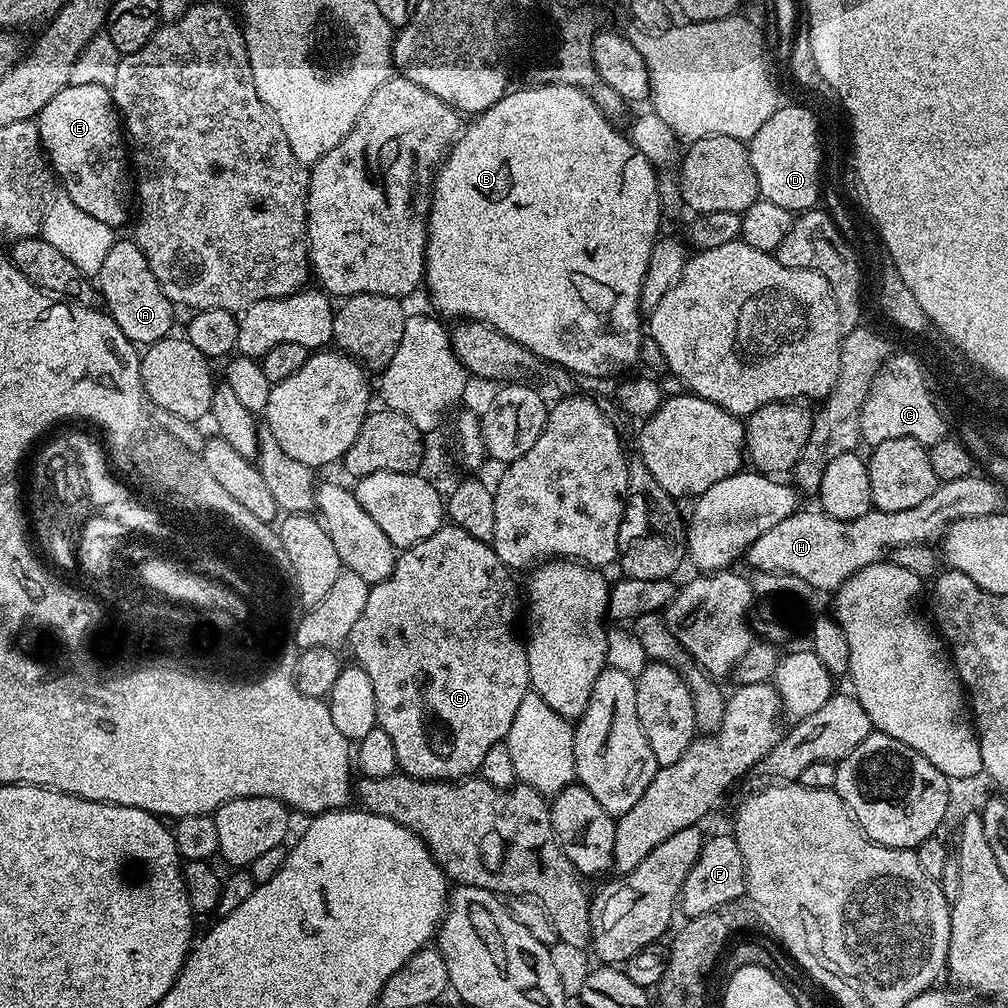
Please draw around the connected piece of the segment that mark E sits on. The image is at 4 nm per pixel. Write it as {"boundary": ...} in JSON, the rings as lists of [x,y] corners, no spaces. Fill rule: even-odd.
{"boundary":[[[68,84],[46,106],[42,106],[38,117],[40,143],[51,170],[64,183],[63,195],[78,206],[78,210],[86,210],[98,222],[106,222],[113,230],[128,216],[128,180],[130,184],[130,164],[126,159],[126,140],[122,135],[122,121],[112,101],[112,93],[98,85]]]}

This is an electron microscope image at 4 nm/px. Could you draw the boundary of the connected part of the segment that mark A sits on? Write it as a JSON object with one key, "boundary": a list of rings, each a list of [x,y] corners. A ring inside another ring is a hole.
{"boundary":[[[133,239],[113,241],[102,262],[96,283],[106,302],[104,306],[109,316],[132,344],[147,346],[164,339],[173,331],[175,305],[166,298],[150,270],[146,256]]]}

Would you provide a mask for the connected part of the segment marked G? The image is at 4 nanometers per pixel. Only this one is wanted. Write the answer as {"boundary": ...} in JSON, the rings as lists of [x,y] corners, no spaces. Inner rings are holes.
{"boundary":[[[442,526],[434,534],[430,534],[430,538],[426,538],[422,542],[418,542],[414,546],[403,549],[397,555],[396,565],[390,574],[390,578],[386,578],[382,582],[371,585],[369,597],[366,599],[366,606],[362,609],[362,614],[359,615],[353,629],[347,640],[347,647],[352,647],[352,652],[356,655],[355,663],[362,670],[366,670],[366,675],[370,678],[370,682],[374,686],[374,702],[376,703],[376,722],[382,729],[386,730],[386,734],[390,734],[390,738],[394,738],[394,752],[398,754],[398,762],[400,763],[399,771],[406,776],[413,776],[419,780],[463,780],[471,777],[473,774],[479,773],[482,766],[482,758],[486,758],[486,753],[490,751],[490,746],[501,743],[507,737],[510,730],[510,722],[514,722],[514,714],[518,714],[518,706],[522,703],[524,695],[530,691],[528,682],[528,649],[525,641],[516,637],[516,632],[512,629],[512,619],[516,616],[516,584],[512,581],[513,573],[506,567],[505,564],[498,558],[498,554],[492,549],[491,543],[478,538],[470,538],[470,534],[466,534],[466,530],[455,526]]]}

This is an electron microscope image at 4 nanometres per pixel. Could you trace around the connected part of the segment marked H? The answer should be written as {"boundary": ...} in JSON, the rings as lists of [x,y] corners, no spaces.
{"boundary":[[[973,474],[966,478],[943,481],[934,490],[934,494],[930,494],[930,498],[926,498],[926,502],[921,502],[919,506],[910,506],[910,510],[898,510],[897,512],[873,510],[862,514],[862,518],[853,520],[839,520],[833,516],[827,516],[823,510],[815,510],[816,512],[797,510],[792,513],[790,518],[782,518],[782,522],[778,522],[778,526],[766,530],[766,534],[762,534],[755,540],[747,550],[746,561],[748,560],[750,569],[757,572],[788,573],[803,580],[808,584],[809,589],[821,588],[822,591],[828,592],[827,594],[832,594],[858,570],[871,564],[881,563],[887,557],[884,555],[888,551],[889,555],[893,550],[907,544],[935,541],[935,536],[937,535],[937,539],[955,520],[989,516],[991,512],[1001,511],[1000,492],[1002,492],[1001,485],[995,479],[987,480],[984,476]]]}

